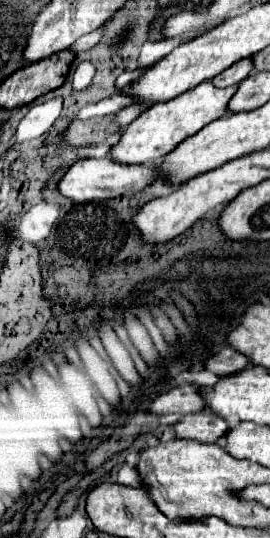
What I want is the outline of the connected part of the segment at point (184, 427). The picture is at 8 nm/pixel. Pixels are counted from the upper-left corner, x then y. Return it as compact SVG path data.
M205 410L205 412L195 412L189 416L183 416L179 422L173 424L173 430L175 430L177 438L211 444L211 442L217 442L229 430L229 426L225 424L223 418Z

